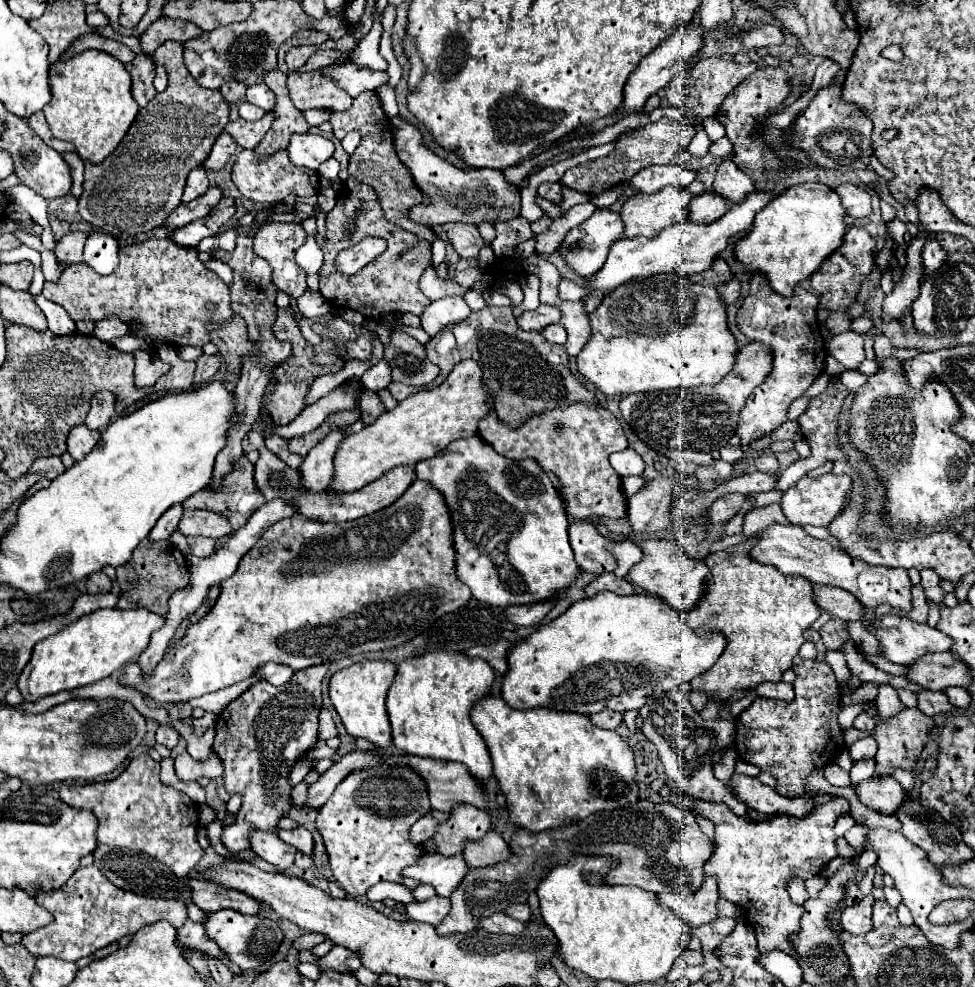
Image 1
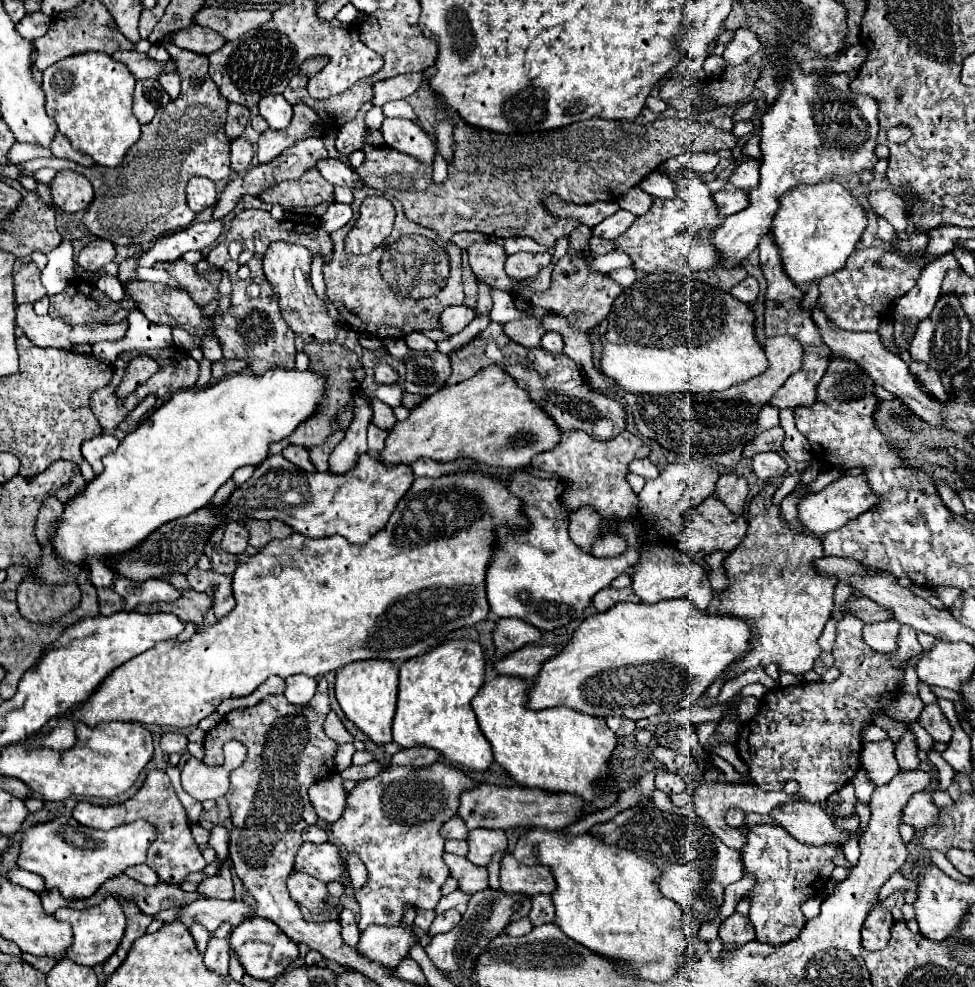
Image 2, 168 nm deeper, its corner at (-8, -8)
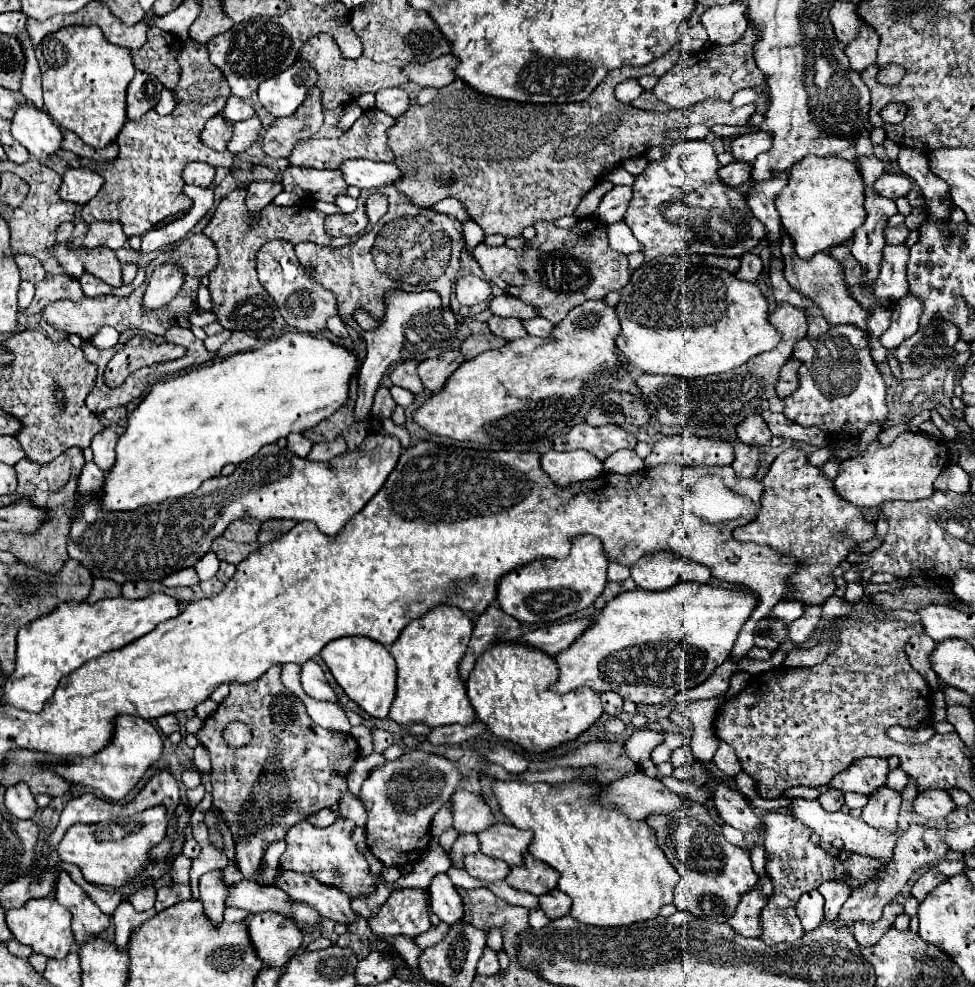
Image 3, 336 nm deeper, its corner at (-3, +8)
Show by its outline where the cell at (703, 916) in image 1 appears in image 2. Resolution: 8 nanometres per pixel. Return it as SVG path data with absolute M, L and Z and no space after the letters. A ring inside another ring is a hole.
M734 912L732 916L728 916L722 926L720 926L720 938L724 944L746 944L750 940L754 940L754 928L750 924L750 920L738 912Z

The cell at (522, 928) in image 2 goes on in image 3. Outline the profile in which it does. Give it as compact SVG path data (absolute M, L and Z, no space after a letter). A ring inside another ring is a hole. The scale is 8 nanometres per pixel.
M533 908L531 916L529 916L529 922L531 922L531 926L535 930L541 930L541 928L545 928L551 922L551 918L547 918L547 914L541 908Z

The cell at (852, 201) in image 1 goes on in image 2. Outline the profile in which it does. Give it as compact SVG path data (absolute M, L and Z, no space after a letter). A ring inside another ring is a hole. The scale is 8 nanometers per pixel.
M880 190L880 192L872 192L868 194L868 202L874 210L876 216L886 218L896 232L904 232L908 226L908 214L906 214L906 200L902 196L898 196L892 190Z

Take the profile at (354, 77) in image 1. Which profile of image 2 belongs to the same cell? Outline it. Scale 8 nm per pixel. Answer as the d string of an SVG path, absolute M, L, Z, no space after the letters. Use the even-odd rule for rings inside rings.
M400 74L396 78L380 80L380 82L374 84L372 104L374 106L384 106L390 100L398 100L398 98L410 96L410 94L416 92L420 80L422 80L422 74Z

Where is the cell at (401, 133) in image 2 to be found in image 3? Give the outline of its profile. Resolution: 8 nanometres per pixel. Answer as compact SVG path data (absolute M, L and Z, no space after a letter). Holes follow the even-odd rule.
M383 88L375 94L377 108L393 118L399 118L409 108L409 96L403 88Z

